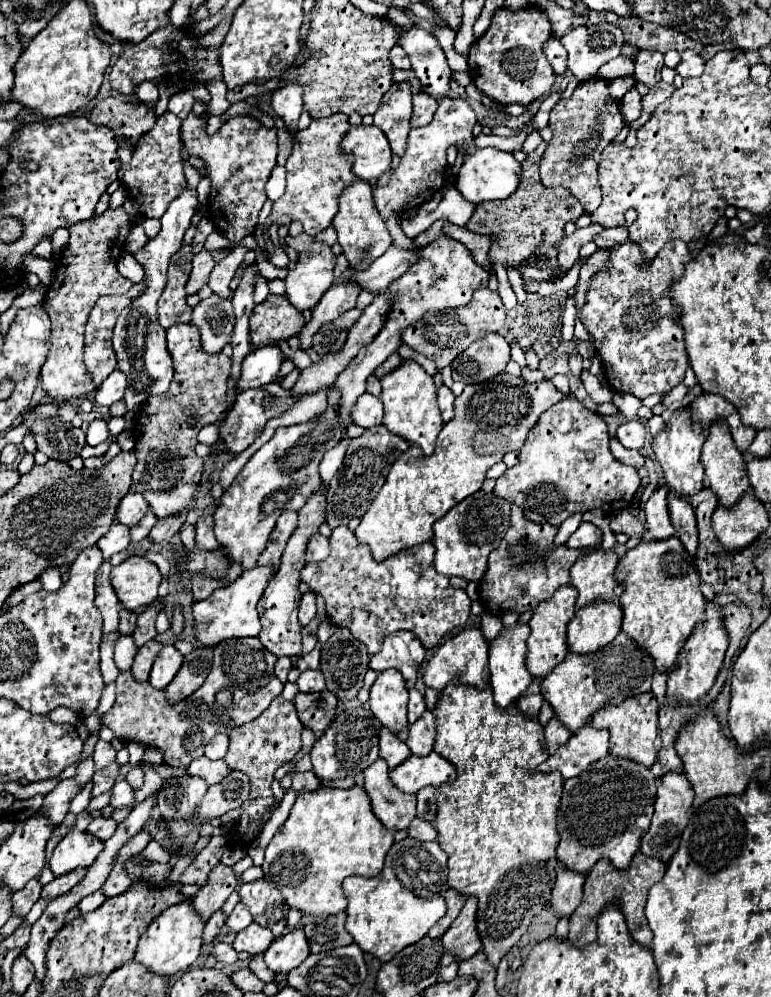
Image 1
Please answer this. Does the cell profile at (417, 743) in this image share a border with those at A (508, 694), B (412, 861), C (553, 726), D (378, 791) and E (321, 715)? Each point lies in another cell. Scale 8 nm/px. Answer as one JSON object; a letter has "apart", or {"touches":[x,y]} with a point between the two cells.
{"A":"apart","B":"apart","C":"apart","D":"apart","E":"apart"}

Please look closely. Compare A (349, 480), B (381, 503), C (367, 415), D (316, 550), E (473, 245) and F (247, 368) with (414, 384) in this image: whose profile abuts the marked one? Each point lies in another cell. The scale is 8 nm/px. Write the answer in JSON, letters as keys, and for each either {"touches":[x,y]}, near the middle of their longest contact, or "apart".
{"A":{"touches":[396,434]},"B":{"touches":[434,444]},"C":{"touches":[382,408]},"D":"apart","E":"apart","F":"apart"}

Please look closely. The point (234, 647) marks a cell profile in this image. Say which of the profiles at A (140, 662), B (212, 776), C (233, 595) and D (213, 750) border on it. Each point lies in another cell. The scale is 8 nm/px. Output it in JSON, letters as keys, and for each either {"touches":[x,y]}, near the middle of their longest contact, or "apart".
{"A":{"touches":[137,680]},"B":{"touches":[193,759]},"C":{"touches":[235,638]},"D":{"touches":[212,738]}}

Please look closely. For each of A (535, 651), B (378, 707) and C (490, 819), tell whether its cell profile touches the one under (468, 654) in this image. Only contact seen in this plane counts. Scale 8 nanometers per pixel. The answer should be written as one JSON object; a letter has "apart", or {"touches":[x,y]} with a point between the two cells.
{"A":"apart","B":"apart","C":{"touches":[471,686]}}

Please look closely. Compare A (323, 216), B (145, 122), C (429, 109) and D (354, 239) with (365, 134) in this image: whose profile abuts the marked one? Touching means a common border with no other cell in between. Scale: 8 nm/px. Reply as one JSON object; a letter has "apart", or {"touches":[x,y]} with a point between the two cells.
{"A":{"touches":[346,152]},"B":"apart","C":"apart","D":{"touches":[363,180]}}

